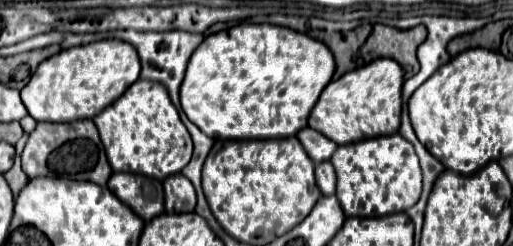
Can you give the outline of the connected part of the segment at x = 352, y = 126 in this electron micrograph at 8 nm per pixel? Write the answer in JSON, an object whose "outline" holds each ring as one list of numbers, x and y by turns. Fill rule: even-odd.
{"outline":[[375,59,343,77,331,81,309,115,309,127,323,133,337,145,353,143,365,137,391,135,399,129,403,71,393,59]]}

